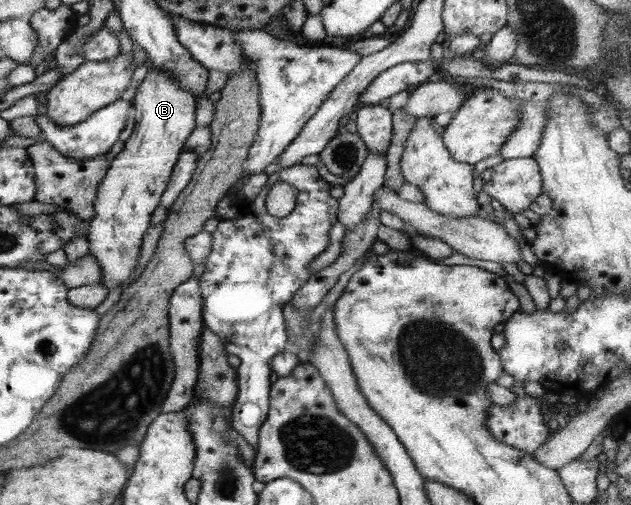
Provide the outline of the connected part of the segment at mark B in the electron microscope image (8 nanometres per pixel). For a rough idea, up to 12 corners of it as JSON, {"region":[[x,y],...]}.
{"region":[[149,69],[135,129],[100,181],[88,248],[131,284],[195,96]]}

